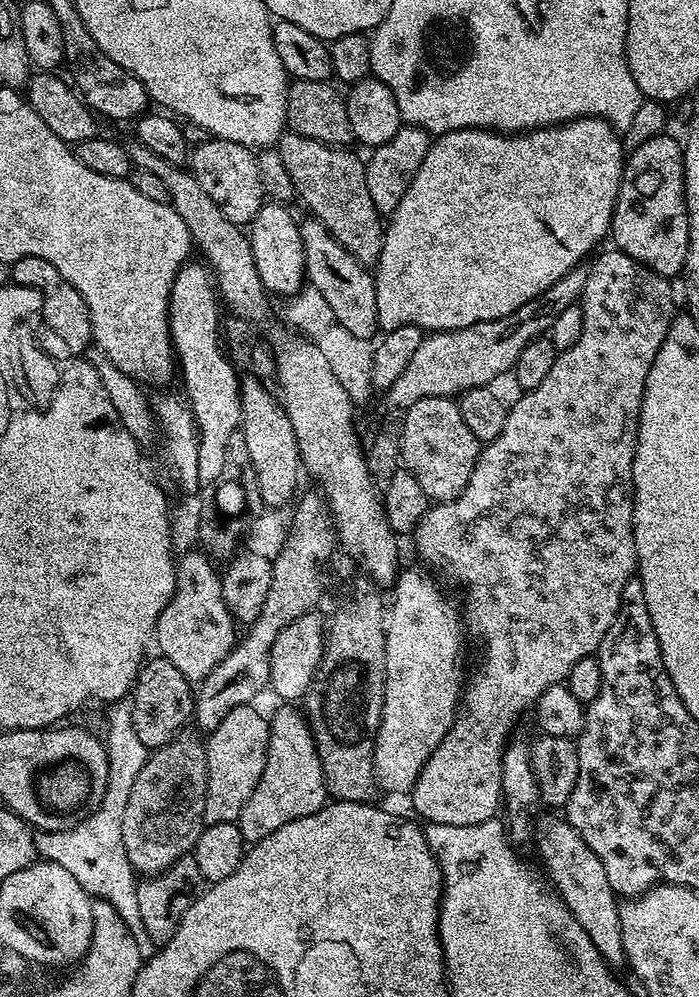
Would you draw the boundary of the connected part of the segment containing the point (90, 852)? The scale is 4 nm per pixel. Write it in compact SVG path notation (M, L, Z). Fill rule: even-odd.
M131 699L113 700L107 708L108 733L103 733L102 739L108 752L108 781L102 802L82 823L67 828L65 832L36 832L34 839L36 851L43 859L62 866L62 870L78 881L78 886L82 886L89 896L110 902L110 906L118 910L134 942L138 942L138 950L141 954L148 954L153 951L154 945L150 934L146 934L146 926L138 910L138 873L126 858L126 846L122 846L122 814L126 814L130 789L138 774L142 774L142 766L146 766L150 749L138 739L138 733L134 730Z

